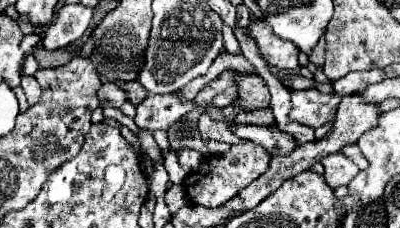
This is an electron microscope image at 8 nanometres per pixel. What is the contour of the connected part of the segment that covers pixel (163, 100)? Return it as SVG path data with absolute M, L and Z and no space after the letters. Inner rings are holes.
M149 95L137 105L135 123L141 131L155 131L155 129L167 129L169 125L177 123L187 111L195 107L193 101L181 103L181 99L171 95Z

